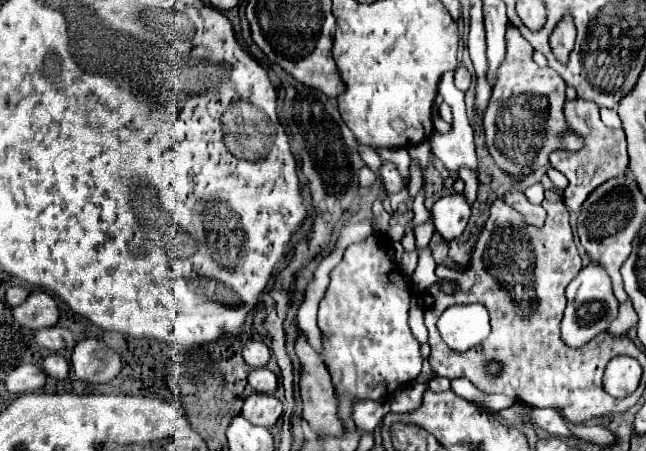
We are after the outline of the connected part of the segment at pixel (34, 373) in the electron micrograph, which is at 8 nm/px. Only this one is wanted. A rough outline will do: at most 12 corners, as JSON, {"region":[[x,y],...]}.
{"region":[[19,365],[5,379],[9,393],[33,393],[45,373],[37,365]]}

